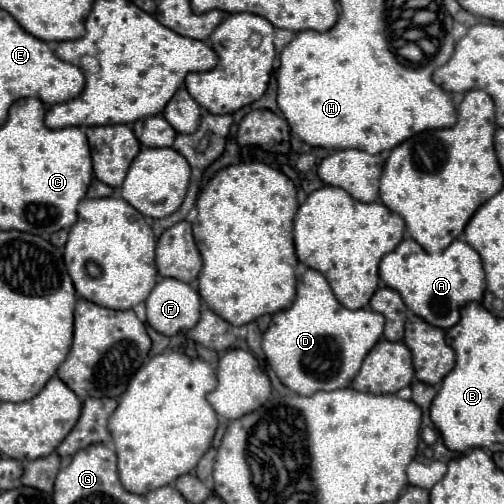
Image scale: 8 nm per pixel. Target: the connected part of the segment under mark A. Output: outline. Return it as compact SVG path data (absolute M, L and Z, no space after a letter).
M402 240L390 254L386 254L382 258L378 274L386 282L388 288L396 290L402 296L404 304L416 316L420 316L430 326L436 326L436 328L442 328L442 330L452 328L460 320L460 308L464 304L468 304L468 302L480 302L486 290L485 273L484 268L482 268L481 258L476 254L476 250L472 250L472 246L468 246L464 240L454 240L440 254L428 254L428 252L424 252L424 248L418 242Z

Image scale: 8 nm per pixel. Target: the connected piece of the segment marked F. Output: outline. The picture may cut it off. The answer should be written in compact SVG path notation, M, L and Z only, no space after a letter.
M164 278L154 286L146 300L148 324L164 336L190 330L200 320L200 304L198 292L188 284Z

